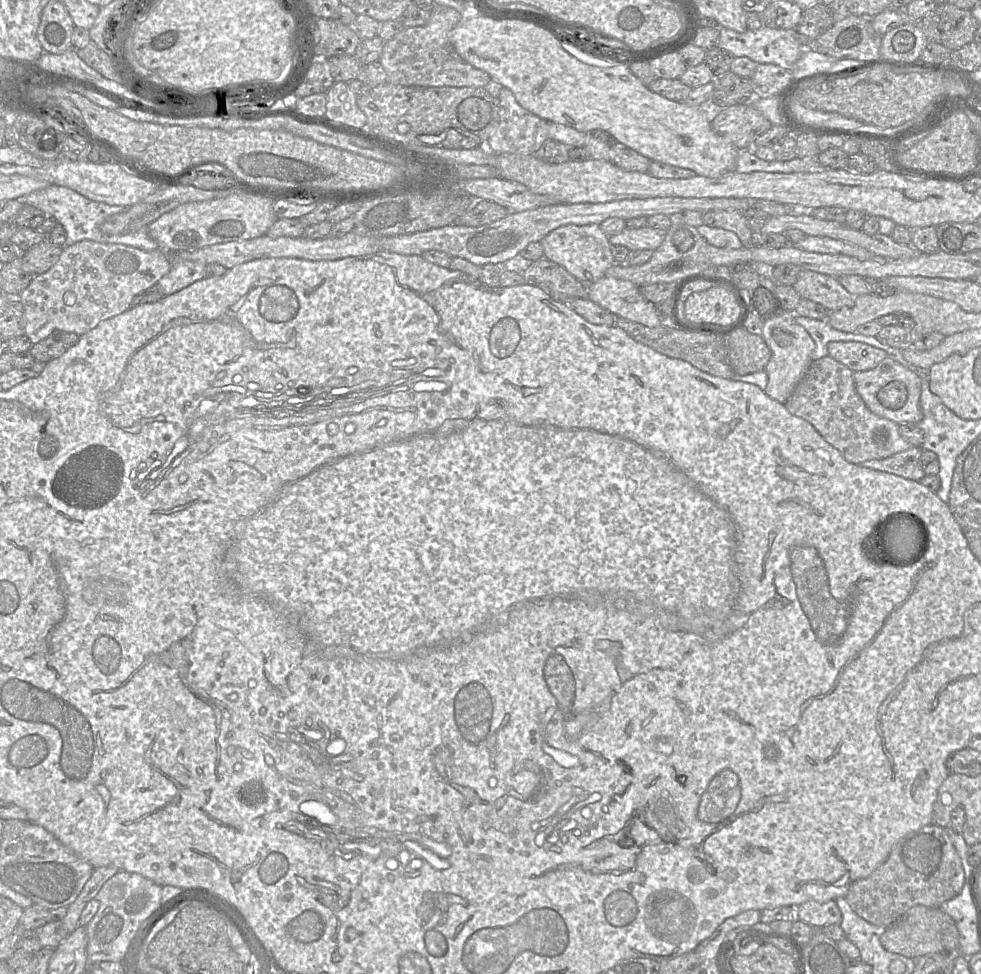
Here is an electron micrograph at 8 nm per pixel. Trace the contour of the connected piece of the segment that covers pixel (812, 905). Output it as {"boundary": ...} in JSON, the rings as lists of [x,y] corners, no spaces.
{"boundary":[[[835,900],[824,903],[808,901],[796,907],[794,919],[805,922],[813,928],[823,928],[831,924],[840,925],[842,914]]]}

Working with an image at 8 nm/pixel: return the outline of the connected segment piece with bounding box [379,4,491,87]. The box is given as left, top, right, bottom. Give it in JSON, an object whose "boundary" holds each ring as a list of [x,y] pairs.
{"boundary":[[[434,4],[429,21],[423,26],[404,27],[392,39],[384,41],[379,59],[387,74],[387,82],[402,86],[425,87],[485,87],[491,80],[490,75],[464,61],[449,41],[449,32],[462,20],[462,13],[458,10],[439,4]]]}

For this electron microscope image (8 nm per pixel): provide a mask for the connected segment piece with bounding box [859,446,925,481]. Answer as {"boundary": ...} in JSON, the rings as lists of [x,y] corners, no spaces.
{"boundary":[[[912,446],[908,450],[896,453],[883,459],[867,460],[859,465],[883,472],[888,472],[903,478],[919,481],[925,476],[920,463],[921,447]]]}

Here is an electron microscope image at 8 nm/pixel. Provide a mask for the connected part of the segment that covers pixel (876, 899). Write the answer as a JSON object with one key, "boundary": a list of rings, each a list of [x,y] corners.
{"boundary":[[[931,823],[901,838],[886,861],[868,877],[854,881],[846,900],[861,918],[889,927],[915,905],[940,907],[957,896],[964,885],[964,869],[947,829]]]}

